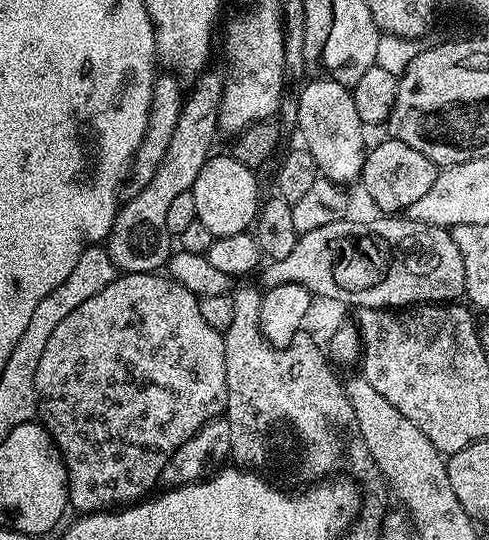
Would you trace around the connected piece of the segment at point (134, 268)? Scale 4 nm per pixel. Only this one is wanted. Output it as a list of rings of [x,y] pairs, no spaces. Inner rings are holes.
[[[207,68],[198,75],[195,91],[186,95],[181,116],[169,152],[157,172],[137,196],[120,205],[113,220],[111,233],[105,239],[105,249],[118,271],[124,274],[149,274],[166,267],[173,253],[173,234],[166,226],[166,213],[172,201],[182,190],[190,190],[207,159],[212,157],[211,145],[220,133],[219,109],[223,99],[224,75]],[[172,242],[172,246],[171,246]]]

